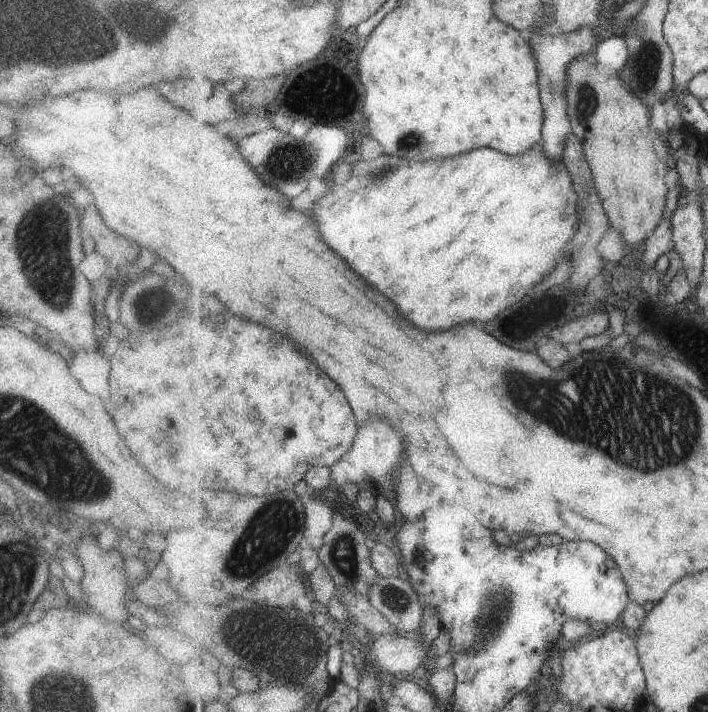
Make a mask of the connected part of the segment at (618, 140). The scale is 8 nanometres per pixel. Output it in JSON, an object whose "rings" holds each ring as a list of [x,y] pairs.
{"rings":[[[582,57],[569,66],[569,116],[574,130],[586,144],[587,159],[589,164],[592,164],[595,182],[613,223],[613,230],[626,238],[630,246],[640,245],[658,231],[664,220],[664,212],[669,204],[666,182],[668,164],[660,158],[656,150],[656,138],[652,136],[650,126],[650,108],[631,92],[620,73],[617,73],[615,78],[606,76],[596,65],[593,57]]]}

